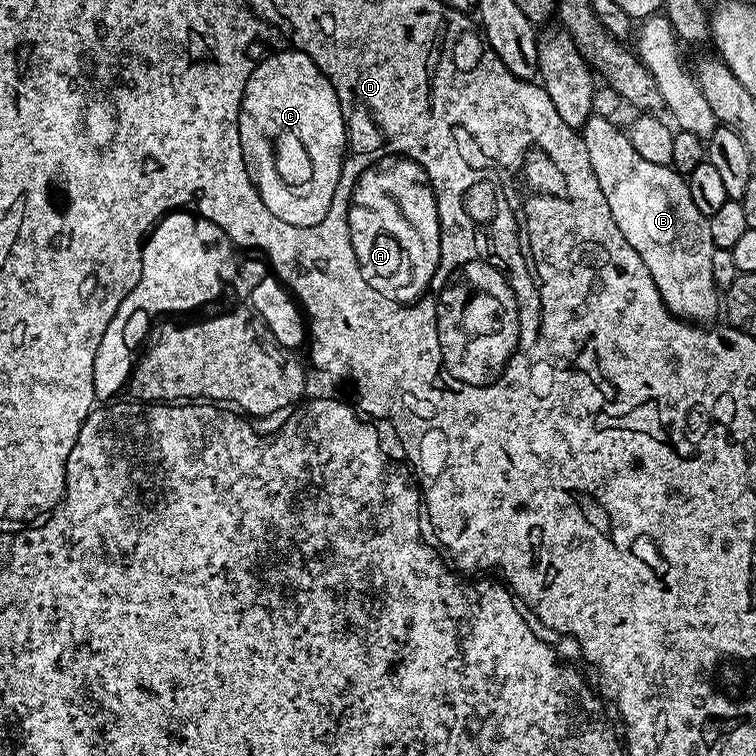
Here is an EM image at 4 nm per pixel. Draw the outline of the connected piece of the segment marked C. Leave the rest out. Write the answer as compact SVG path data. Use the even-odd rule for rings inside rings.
M314 63L296 66L298 68L284 67L288 66L271 66L259 72L251 72L245 77L245 83L241 87L239 145L242 155L250 158L253 181L261 185L299 184L296 188L295 223L302 226L314 226L318 220L324 220L330 214L328 208L331 206L333 188L328 185L328 180L340 177L338 162L340 162L340 150L342 150L341 141L350 140L356 132L351 126L346 102L343 101L343 96L340 96L340 89L326 71L320 70ZM306 170L317 172L317 177L311 176L305 182ZM310 184L316 185L315 190L310 190Z

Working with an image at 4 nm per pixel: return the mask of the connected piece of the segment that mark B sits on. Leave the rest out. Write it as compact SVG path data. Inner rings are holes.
M591 115L583 126L582 135L588 155L588 170L594 174L596 186L602 190L604 204L610 206L610 214L612 220L618 222L620 236L626 238L626 242L638 250L638 258L646 262L646 270L650 270L650 278L654 278L654 286L658 286L662 302L682 320L715 321L712 319L716 311L722 308L722 296L714 282L712 266L712 255L716 248L710 238L708 217L698 210L698 206L694 206L687 179L667 164L646 162L646 158L634 150L627 131L604 116Z

